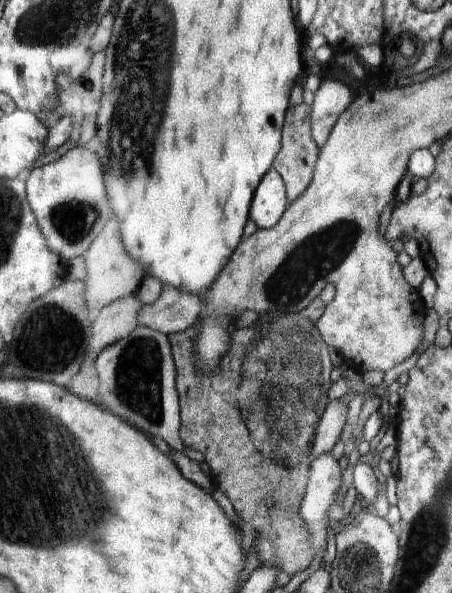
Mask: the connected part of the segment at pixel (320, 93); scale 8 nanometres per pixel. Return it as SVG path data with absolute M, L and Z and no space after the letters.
M321 82L311 104L311 133L315 143L324 146L338 117L354 100L352 92L340 82Z

